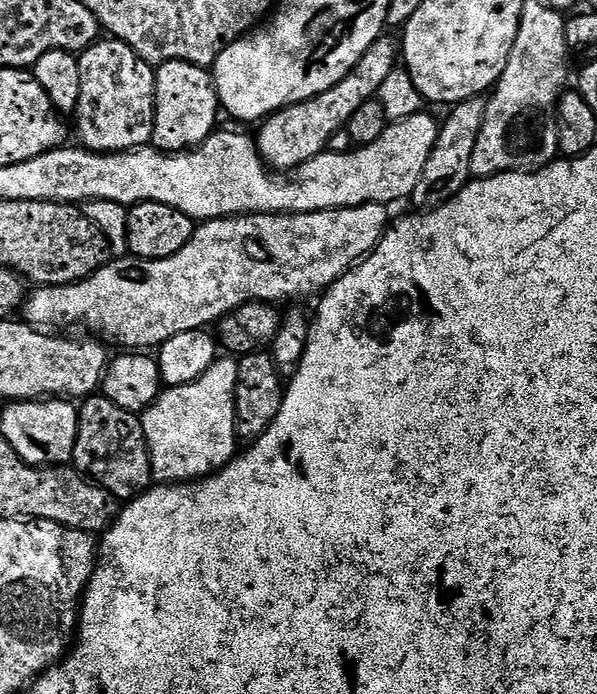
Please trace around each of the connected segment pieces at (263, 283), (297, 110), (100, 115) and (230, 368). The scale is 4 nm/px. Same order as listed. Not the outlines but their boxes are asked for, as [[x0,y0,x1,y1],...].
[[22,204,389,350],[255,34,397,170],[74,38,156,152],[142,358,238,484]]

